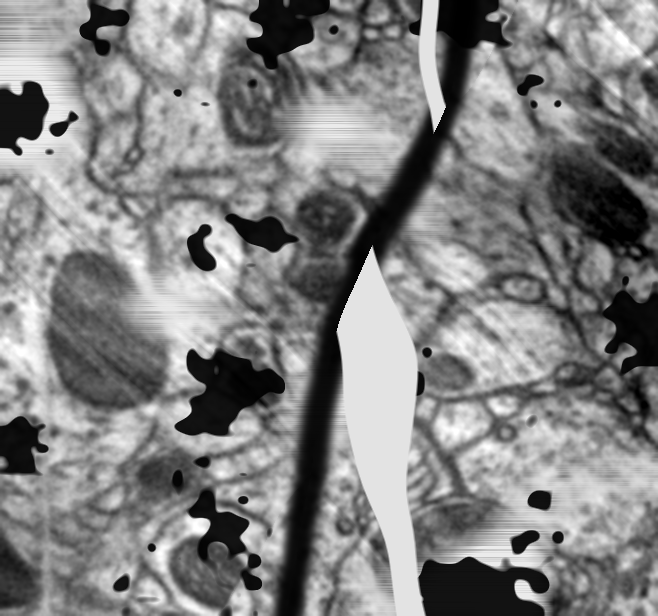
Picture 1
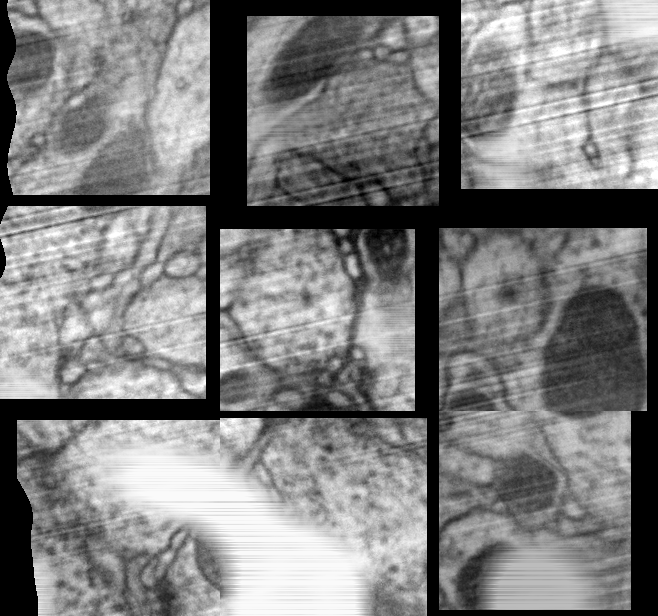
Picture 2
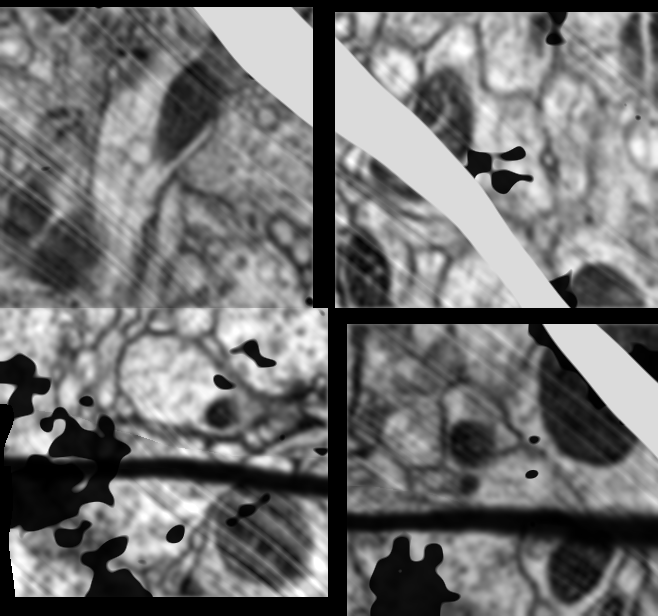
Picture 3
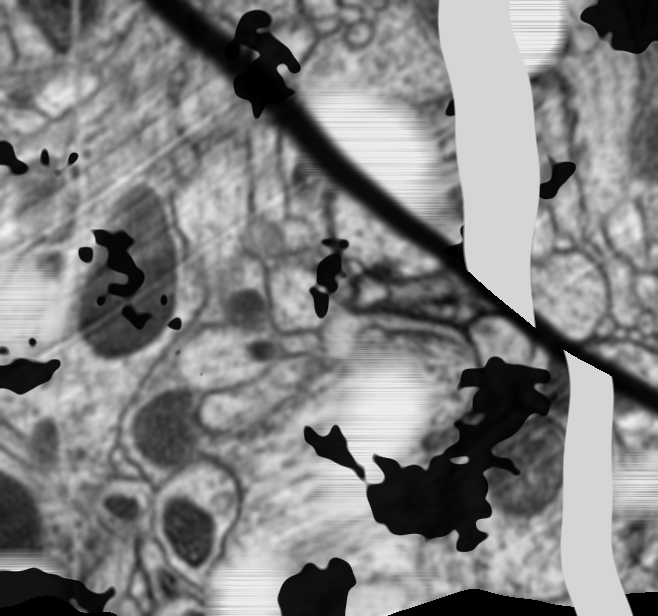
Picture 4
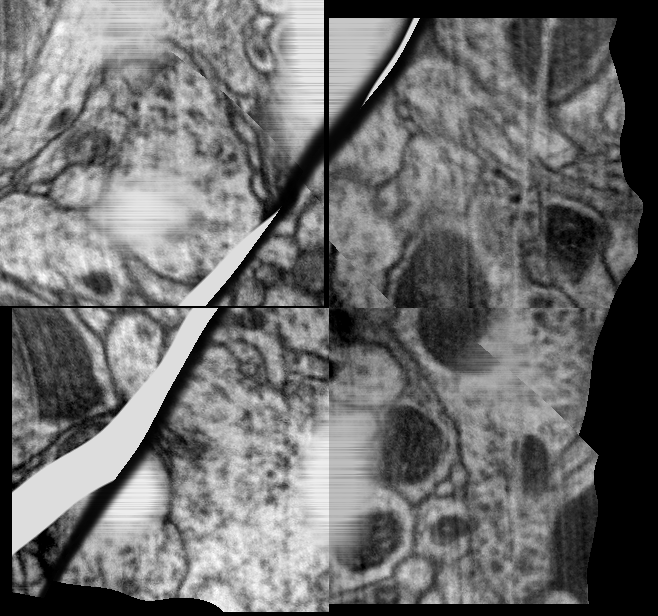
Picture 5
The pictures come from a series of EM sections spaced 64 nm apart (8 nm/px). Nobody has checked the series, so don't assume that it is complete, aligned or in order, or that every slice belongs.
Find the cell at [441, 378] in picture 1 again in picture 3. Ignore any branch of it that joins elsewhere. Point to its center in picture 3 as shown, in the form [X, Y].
[167, 379]

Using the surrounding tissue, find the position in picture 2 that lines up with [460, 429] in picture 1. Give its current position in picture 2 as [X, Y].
[234, 425]

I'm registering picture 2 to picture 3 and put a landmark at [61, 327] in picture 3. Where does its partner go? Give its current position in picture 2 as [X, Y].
[69, 273]

